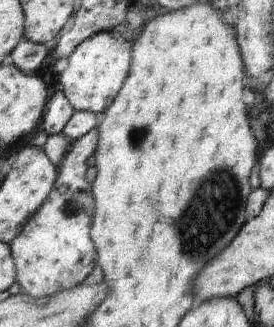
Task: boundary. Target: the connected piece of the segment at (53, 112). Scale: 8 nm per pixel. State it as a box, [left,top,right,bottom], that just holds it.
[42,89,75,136]

